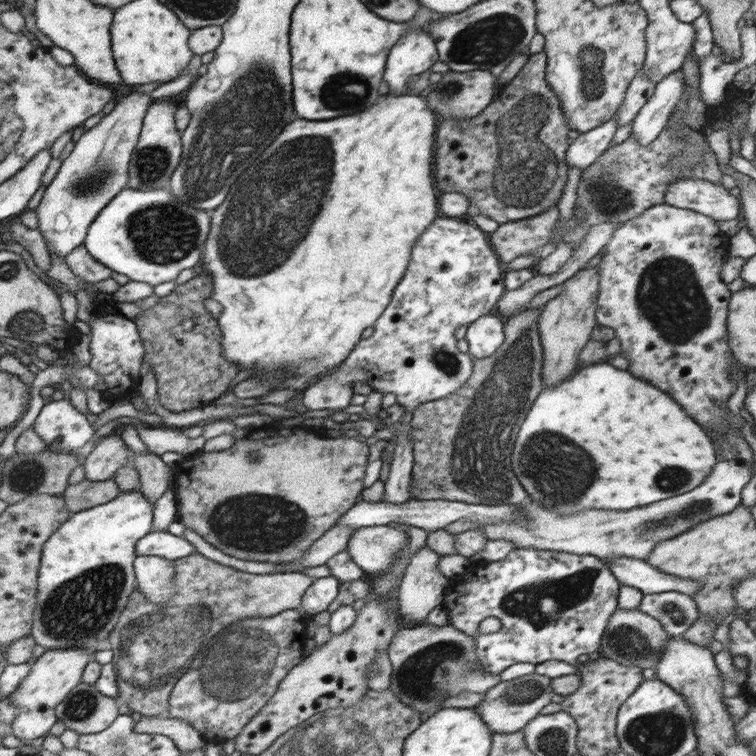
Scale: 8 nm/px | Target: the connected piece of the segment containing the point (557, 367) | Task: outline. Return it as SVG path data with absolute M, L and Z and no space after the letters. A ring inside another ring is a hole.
M599 266L597 269L583 267L561 285L563 290L541 305L542 312L538 317L542 345L541 382L544 388L563 382L577 368L577 356L588 343L589 334L595 326L593 312L598 306Z

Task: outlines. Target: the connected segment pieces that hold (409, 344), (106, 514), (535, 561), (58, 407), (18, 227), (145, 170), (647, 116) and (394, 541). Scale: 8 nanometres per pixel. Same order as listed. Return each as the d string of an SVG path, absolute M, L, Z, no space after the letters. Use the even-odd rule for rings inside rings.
M440 216L439 219L433 219L433 221L429 223L429 226L425 228L422 235L413 242L405 272L401 279L399 279L397 285L395 285L389 303L387 303L387 306L375 321L371 336L359 340L354 346L354 350L349 352L349 356L341 362L335 371L321 377L321 379L318 379L313 385L302 391L303 406L307 408L307 410L321 410L323 408L340 410L341 408L345 408L345 406L349 404L349 400L353 394L353 384L355 384L355 382L362 382L363 384L369 385L375 391L383 393L391 392L391 394L395 394L397 404L401 405L404 411L399 423L409 427L412 412L418 404L437 401L443 397L447 397L447 395L454 394L455 390L459 390L459 387L463 386L463 383L467 382L467 379L470 378L474 365L471 364L471 358L468 353L462 353L455 347L456 339L453 332L455 332L457 328L461 328L461 326L467 326L468 324L473 323L474 320L477 320L480 316L487 315L487 312L489 312L489 310L495 306L495 302L499 300L499 296L501 296L501 292L503 292L504 284L503 278L501 278L501 268L499 268L497 257L498 256L493 254L493 250L489 248L489 244L487 244L487 234L481 232L479 228L469 226L469 224L463 224L463 222L457 222L457 218L455 220L449 220L449 217Z
M141 490L122 491L118 498L108 504L73 513L59 530L51 535L43 548L42 566L38 577L38 603L31 634L37 644L48 650L87 648L93 653L101 651L101 642L105 642L111 636L113 628L119 624L122 612L127 608L131 594L137 587L138 578L134 570L134 562L138 558L137 546L139 540L154 528L154 510L154 505Z
M515 548L501 560L472 565L448 580L450 584L443 600L448 624L475 640L475 660L479 660L481 668L489 674L498 675L515 662L536 665L545 660L561 660L571 666L579 666L576 660L581 654L601 649L606 627L618 608L618 580L603 561L591 555ZM489 616L497 618L501 627L493 633L480 634L477 626Z
M70 399L46 400L33 427L38 436L49 443L49 450L76 453L95 434L96 427L79 412Z
M15 216L15 218L8 220L11 224L10 230L13 239L31 254L35 266L46 274L46 270L51 266L48 244L38 229L27 227L23 221L19 220L19 217Z
M153 102L150 106L138 146L131 157L128 188L139 188L139 190L169 188L173 173L181 164L184 154L182 131L176 126L176 112L179 108L167 102Z
M681 70L663 76L654 86L652 96L641 106L631 121L631 138L647 146L666 126L669 115L683 94Z
M391 524L356 528L347 541L346 551L366 577L376 577L399 559L399 549L407 538L403 530Z

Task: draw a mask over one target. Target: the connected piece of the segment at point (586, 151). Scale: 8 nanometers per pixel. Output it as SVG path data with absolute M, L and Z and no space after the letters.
M615 115L606 123L592 128L590 131L580 133L571 146L567 148L567 164L571 168L585 169L611 145L611 139L617 129Z

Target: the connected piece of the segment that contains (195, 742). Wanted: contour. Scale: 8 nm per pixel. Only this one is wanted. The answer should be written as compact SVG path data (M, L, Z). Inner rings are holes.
M137 717L135 732L163 734L175 741L182 752L193 752L197 748L204 748L206 742L203 734L193 728L191 722L177 718Z

